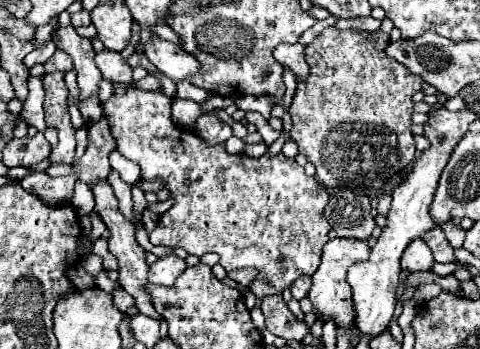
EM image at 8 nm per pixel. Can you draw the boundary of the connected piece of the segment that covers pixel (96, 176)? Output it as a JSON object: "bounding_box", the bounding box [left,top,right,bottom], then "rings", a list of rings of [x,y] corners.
{"bounding_box":[45,116,117,186],"rings":[[[101,116],[95,124],[89,126],[89,142],[85,154],[77,160],[77,164],[51,164],[45,172],[49,176],[69,176],[73,174],[79,182],[93,186],[105,180],[111,172],[109,154],[117,148],[117,142],[111,134],[109,122]]]}

